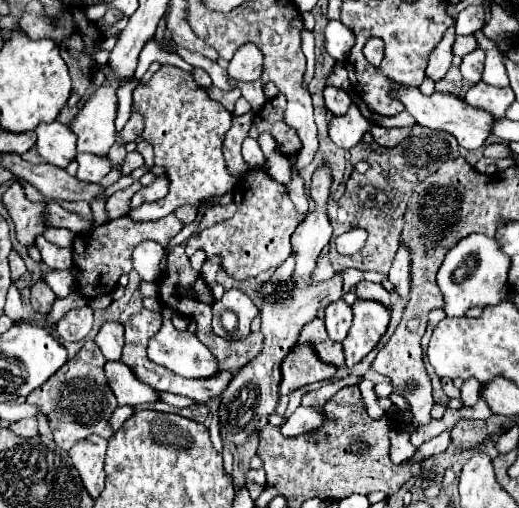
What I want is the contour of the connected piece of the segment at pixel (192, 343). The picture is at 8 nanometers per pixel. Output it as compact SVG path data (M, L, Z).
M162 305L162 326L157 335L153 335L149 339L149 347L147 347L147 357L161 365L161 367L167 367L171 369L173 373L181 375L181 377L193 377L193 379L209 379L209 377L215 377L219 373L219 365L217 365L217 359L213 357L213 353L189 331L185 333L179 333L173 325L171 325L171 318L174 314L174 310L169 306Z

